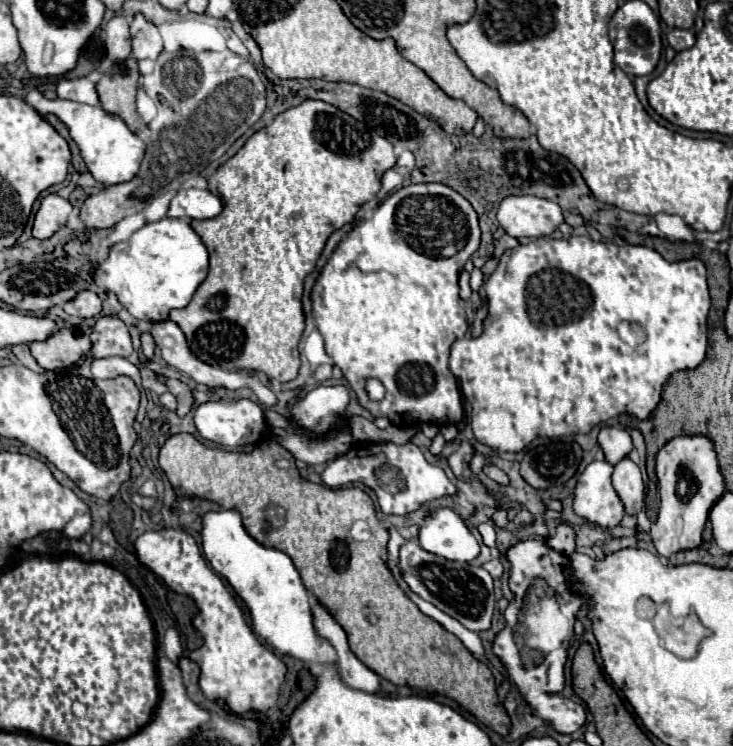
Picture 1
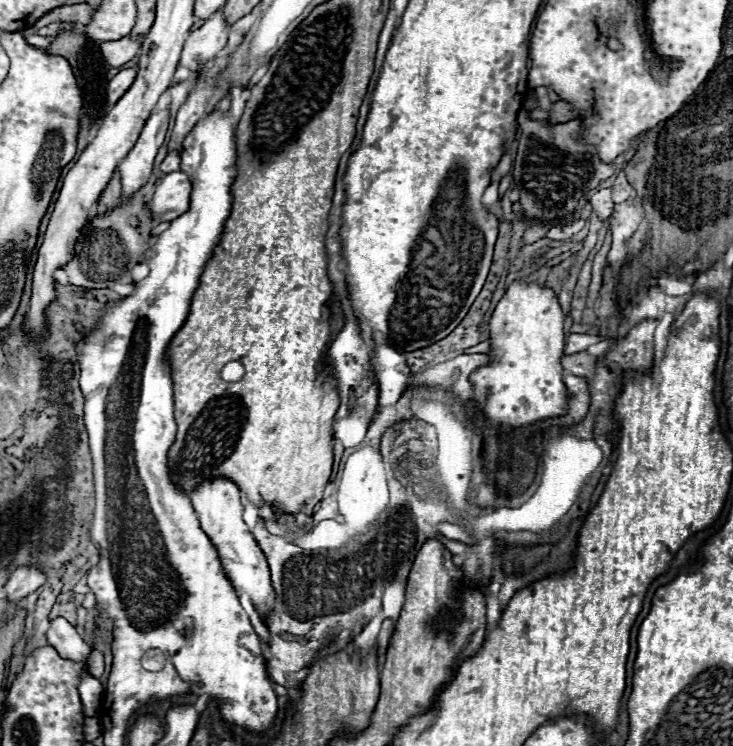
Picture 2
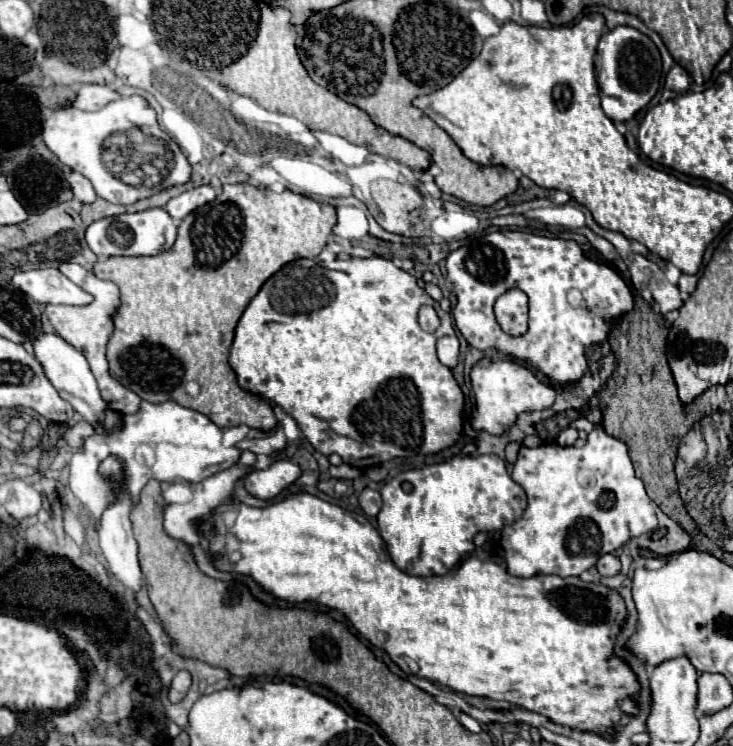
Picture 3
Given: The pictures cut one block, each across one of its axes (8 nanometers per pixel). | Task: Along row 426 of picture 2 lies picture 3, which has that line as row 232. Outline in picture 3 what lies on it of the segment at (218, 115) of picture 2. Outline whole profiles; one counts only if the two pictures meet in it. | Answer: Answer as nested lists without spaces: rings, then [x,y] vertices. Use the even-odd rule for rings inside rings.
[[[164,208],[102,218],[86,230],[86,242],[96,256],[154,256],[166,252],[176,240],[176,224]],[[116,242],[116,248],[114,248]]]

